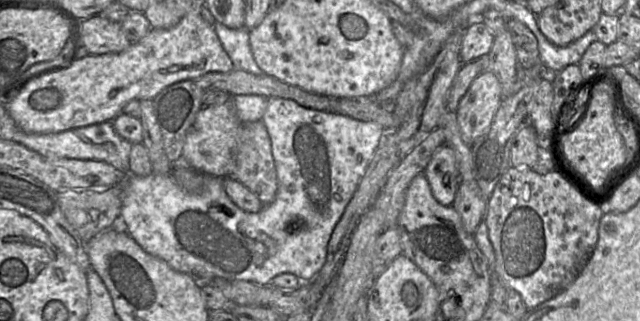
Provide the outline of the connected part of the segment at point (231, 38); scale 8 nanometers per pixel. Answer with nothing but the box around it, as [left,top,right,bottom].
[213,21,264,75]

